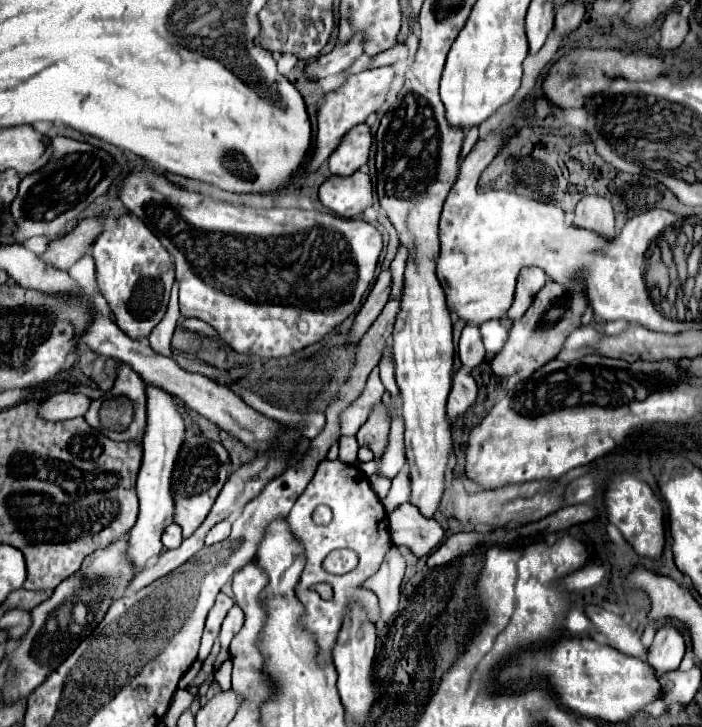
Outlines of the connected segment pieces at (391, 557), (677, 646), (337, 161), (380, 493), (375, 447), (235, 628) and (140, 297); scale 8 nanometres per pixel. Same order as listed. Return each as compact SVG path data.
M393 544L391 550L387 552L387 558L381 564L381 570L369 580L371 588L379 596L379 604L381 604L381 620L375 624L377 630L381 630L385 626L385 622L397 612L399 588L401 588L403 574L405 574L405 558Z
M667 624L655 634L653 644L647 650L645 662L657 672L671 672L679 668L679 662L683 660L685 654L685 640L677 626Z
M359 124L351 128L341 140L343 142L339 142L339 146L329 156L329 170L331 174L349 176L367 164L373 136L367 124Z
M373 475L369 477L369 482L371 484L371 487L373 488L373 491L377 494L377 497L380 500L387 496L391 486L390 479L380 475Z
M379 402L371 408L365 426L357 432L359 446L369 448L374 453L374 459L380 459L387 448L389 426L391 426L391 420L389 420L387 408L383 402Z
M235 604L235 606L229 610L229 614L225 616L223 624L221 624L221 632L219 632L221 648L229 648L231 638L235 636L235 632L239 632L241 626L243 626L243 610Z
M125 214L117 218L115 228L105 230L95 240L91 246L91 256L95 260L99 290L109 302L115 324L133 340L147 338L161 322L169 302L169 292L175 280L171 254L141 220Z

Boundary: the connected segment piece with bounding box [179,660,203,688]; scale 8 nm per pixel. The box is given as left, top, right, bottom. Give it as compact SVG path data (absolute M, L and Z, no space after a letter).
M197 660L197 662L193 662L193 666L183 674L183 678L179 680L179 688L187 688L189 684L191 684L191 680L199 674L199 670L201 670L201 666L203 666L203 662L201 660Z

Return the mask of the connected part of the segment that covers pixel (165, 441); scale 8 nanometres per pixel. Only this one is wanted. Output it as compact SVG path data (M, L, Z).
M147 386L147 430L143 436L143 460L137 478L137 494L139 494L139 518L131 530L131 540L127 548L127 556L137 570L145 566L151 556L157 556L163 548L161 534L173 522L175 504L171 500L171 472L175 464L175 456L179 454L179 444L183 444L185 424L177 410L177 398L171 394Z

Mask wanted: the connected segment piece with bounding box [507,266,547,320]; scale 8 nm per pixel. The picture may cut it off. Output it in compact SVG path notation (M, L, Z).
M527 266L519 272L519 278L517 278L517 292L515 292L515 300L513 300L513 306L509 308L507 316L511 320L519 320L527 308L531 306L531 300L533 296L543 288L543 284L547 282L547 276L541 268L537 266Z

